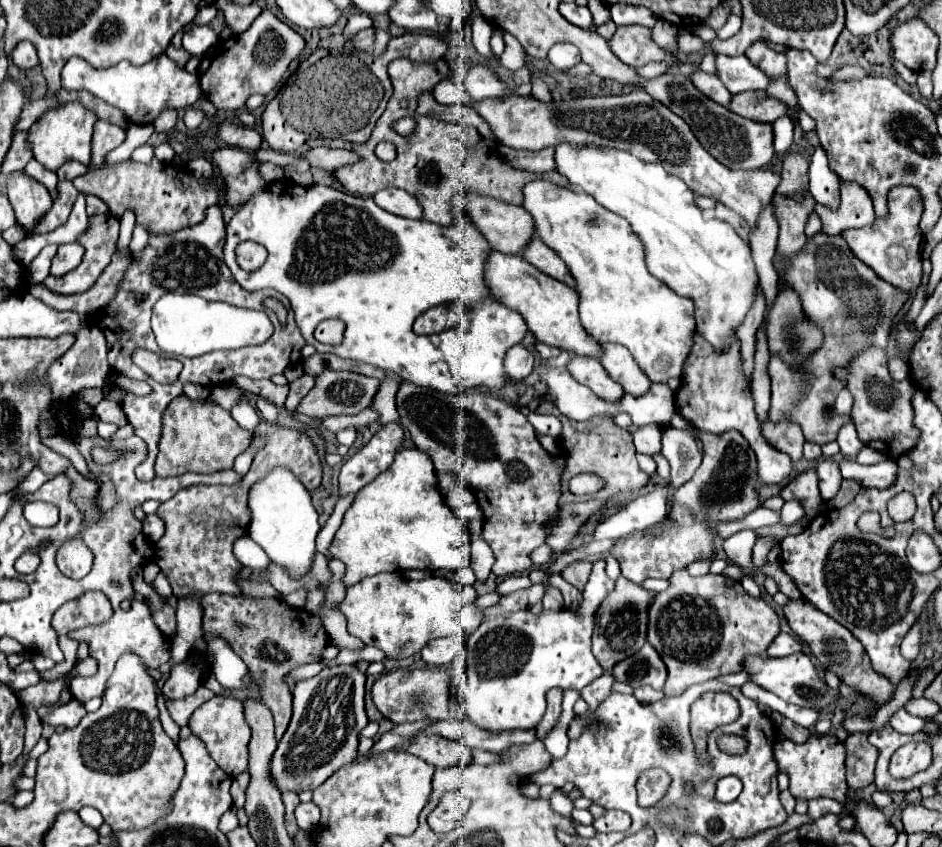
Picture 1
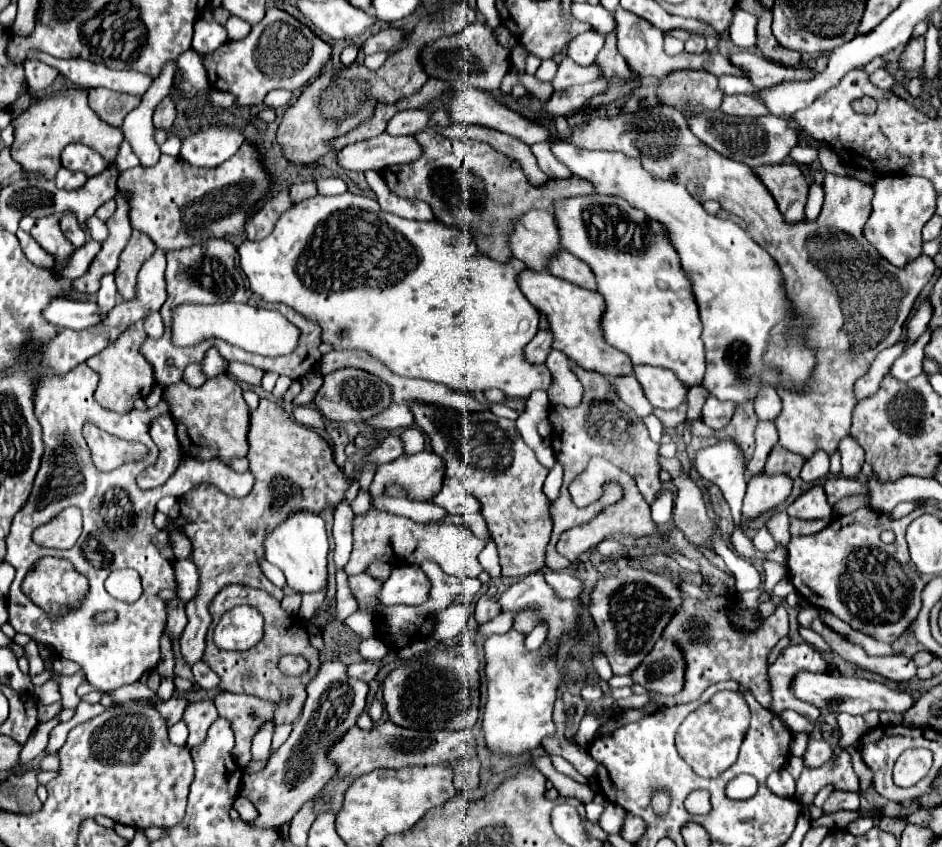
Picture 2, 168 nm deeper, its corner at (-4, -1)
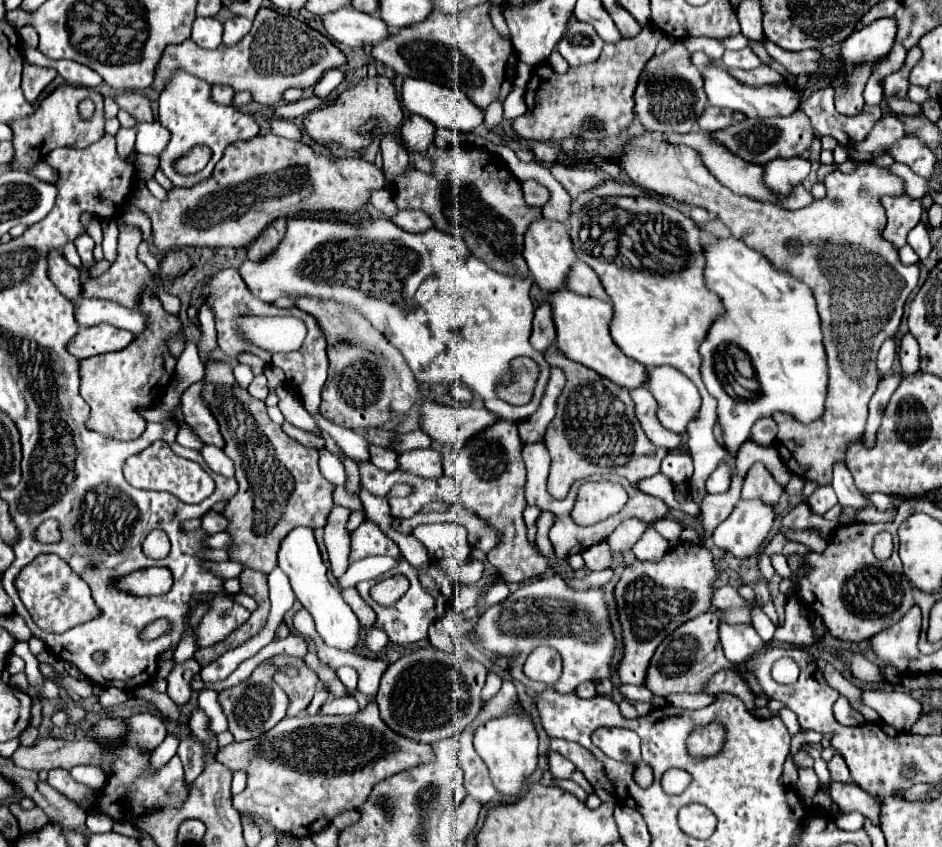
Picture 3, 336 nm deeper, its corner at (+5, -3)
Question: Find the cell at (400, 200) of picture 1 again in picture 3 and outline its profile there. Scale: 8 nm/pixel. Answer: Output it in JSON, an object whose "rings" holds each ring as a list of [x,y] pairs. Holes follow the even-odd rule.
{"rings":[[[399,210],[395,216],[389,218],[391,222],[395,222],[399,228],[407,230],[407,232],[425,232],[429,228],[433,228],[433,222],[427,218],[425,212],[421,210]]]}

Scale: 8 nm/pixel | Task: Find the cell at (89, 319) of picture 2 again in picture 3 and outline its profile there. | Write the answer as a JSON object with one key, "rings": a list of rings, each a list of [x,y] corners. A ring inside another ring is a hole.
{"rings":[[[79,300],[75,306],[75,320],[79,326],[91,328],[97,324],[111,324],[117,328],[131,330],[133,334],[145,328],[145,316],[133,308],[123,308],[121,304],[109,300]]]}

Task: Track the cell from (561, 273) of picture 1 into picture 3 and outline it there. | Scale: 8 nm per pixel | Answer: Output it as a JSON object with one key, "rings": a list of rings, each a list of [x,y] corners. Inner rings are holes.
{"rings":[[[577,260],[567,276],[567,288],[571,292],[583,294],[583,296],[595,296],[595,298],[603,298],[607,300],[609,296],[603,292],[603,286],[599,284],[599,278],[595,276],[595,272],[581,260]]]}

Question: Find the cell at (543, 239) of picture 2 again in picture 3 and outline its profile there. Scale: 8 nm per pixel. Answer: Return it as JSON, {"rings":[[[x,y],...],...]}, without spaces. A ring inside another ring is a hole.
{"rings":[[[547,218],[535,220],[525,232],[523,258],[529,266],[529,272],[535,280],[535,284],[543,292],[553,292],[553,290],[565,288],[565,278],[567,278],[567,272],[571,268],[571,262],[577,260],[573,246],[571,246],[571,238],[569,238],[569,224],[567,222],[563,224],[557,220],[547,220]]]}

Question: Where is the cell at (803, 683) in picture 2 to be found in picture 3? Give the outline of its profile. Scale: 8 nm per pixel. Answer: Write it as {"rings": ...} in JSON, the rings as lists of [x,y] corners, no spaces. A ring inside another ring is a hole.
{"rings":[[[861,690],[861,704],[873,708],[881,720],[897,732],[907,732],[921,714],[921,702],[907,692],[887,690]]]}

